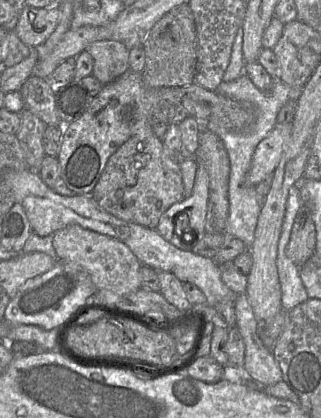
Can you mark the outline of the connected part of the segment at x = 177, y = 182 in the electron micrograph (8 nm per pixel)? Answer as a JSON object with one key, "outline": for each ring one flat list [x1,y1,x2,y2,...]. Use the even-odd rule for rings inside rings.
{"outline":[[151,118,139,121,134,128,134,134,109,157,90,195,102,209,113,216,153,229,169,207,186,198,179,154,170,152,163,141,154,134]]}

